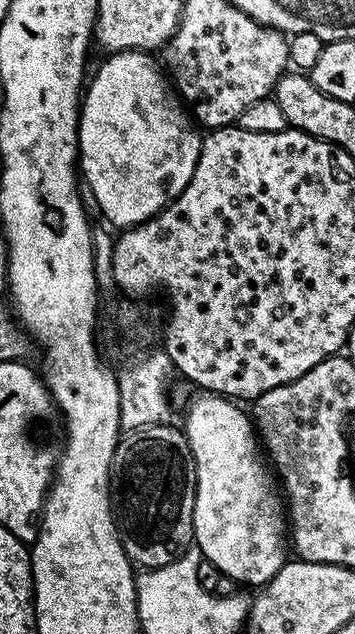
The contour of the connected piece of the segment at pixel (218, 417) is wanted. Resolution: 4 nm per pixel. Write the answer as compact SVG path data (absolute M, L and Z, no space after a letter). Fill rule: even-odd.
M201 394L191 404L188 405L190 408L183 431L197 464L197 491L193 497L193 539L196 547L200 548L204 559L210 560L220 570L221 575L230 576L238 585L264 586L287 559L287 516L278 489L276 492L269 485L270 469L263 463L258 437L251 431L250 417L246 409L245 412L241 409L244 407L216 394Z

